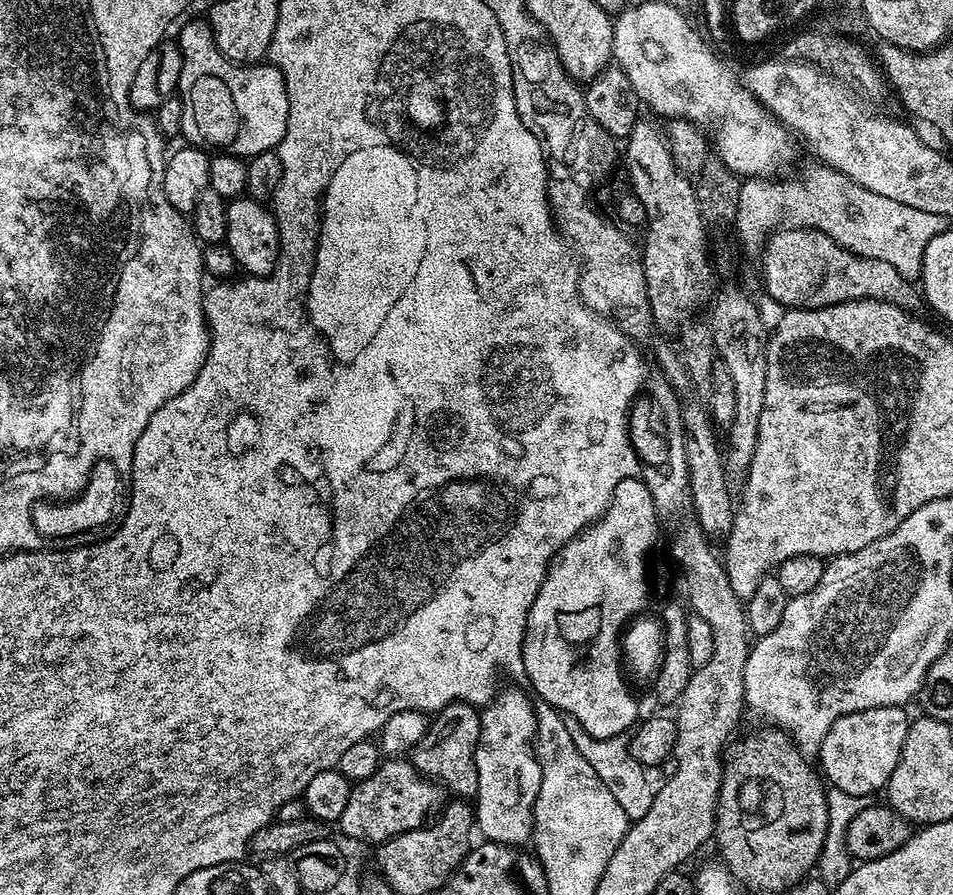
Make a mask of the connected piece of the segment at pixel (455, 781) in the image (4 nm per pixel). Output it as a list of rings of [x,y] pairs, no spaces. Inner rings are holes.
[[[455,700],[448,704],[442,711],[431,717],[426,734],[422,742],[410,754],[410,763],[417,768],[421,776],[435,782],[441,789],[453,792],[456,798],[475,797],[478,790],[478,766],[476,765],[476,747],[480,737],[480,712],[472,704],[464,704],[461,700]]]

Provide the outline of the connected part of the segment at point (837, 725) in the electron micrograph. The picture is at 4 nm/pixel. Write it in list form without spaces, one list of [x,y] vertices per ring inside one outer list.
[[[882,706],[846,714],[830,726],[818,753],[819,771],[829,785],[846,794],[872,796],[888,783],[894,766],[898,766],[902,754],[902,742],[906,734],[910,716],[900,706]]]

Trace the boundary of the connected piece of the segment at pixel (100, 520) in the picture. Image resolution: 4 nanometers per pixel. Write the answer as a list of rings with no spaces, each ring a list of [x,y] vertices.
[[[108,461],[96,464],[88,475],[86,486],[74,496],[57,499],[55,502],[37,502],[32,507],[32,521],[45,538],[53,536],[55,547],[60,550],[84,548],[107,540],[119,531],[128,513],[130,499],[130,480],[118,466]]]

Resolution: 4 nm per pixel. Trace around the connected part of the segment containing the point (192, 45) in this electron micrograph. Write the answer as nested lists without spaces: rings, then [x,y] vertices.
[[[207,19],[187,20],[179,25],[178,37],[182,54],[178,95],[184,104],[180,136],[191,147],[225,156],[251,158],[279,149],[288,125],[283,74],[271,62],[235,64],[226,59],[214,42]]]

